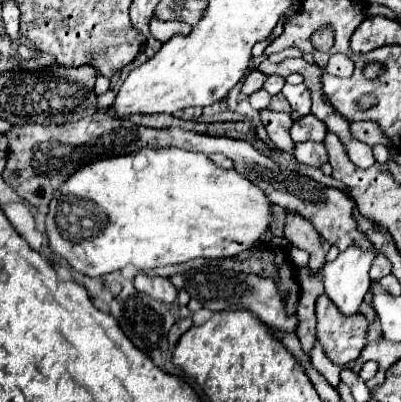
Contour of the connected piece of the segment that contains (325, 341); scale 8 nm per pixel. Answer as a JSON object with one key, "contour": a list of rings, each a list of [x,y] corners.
{"contour":[[[320,295],[316,301],[316,317],[316,337],[330,361],[336,365],[348,365],[350,361],[356,361],[366,343],[368,319],[362,313],[356,313],[354,317],[342,317],[342,313],[334,309],[334,303],[326,295]]]}

